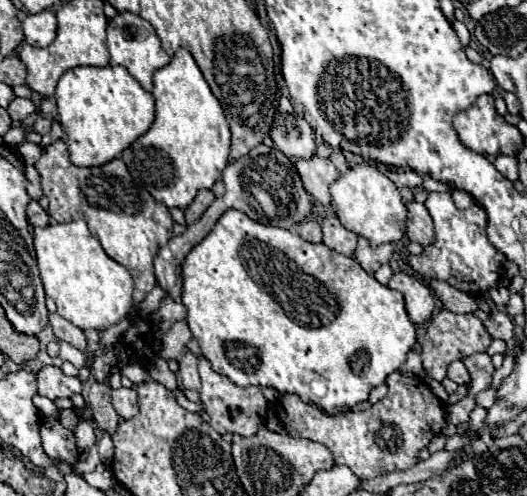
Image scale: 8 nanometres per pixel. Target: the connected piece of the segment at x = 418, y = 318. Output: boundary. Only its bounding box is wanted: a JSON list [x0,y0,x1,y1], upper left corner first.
[388,272,434,326]

